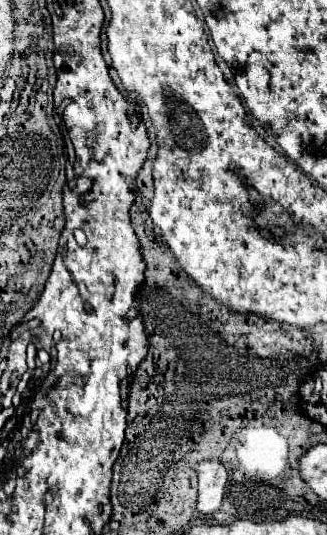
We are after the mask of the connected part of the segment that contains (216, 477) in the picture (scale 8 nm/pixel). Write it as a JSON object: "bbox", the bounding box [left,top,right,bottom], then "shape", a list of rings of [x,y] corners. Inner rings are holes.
{"bbox":[195,460,227,514],"shape":[[[203,460],[195,466],[195,470],[199,480],[197,510],[203,514],[213,514],[221,508],[221,502],[223,502],[227,470],[217,460]]]}

